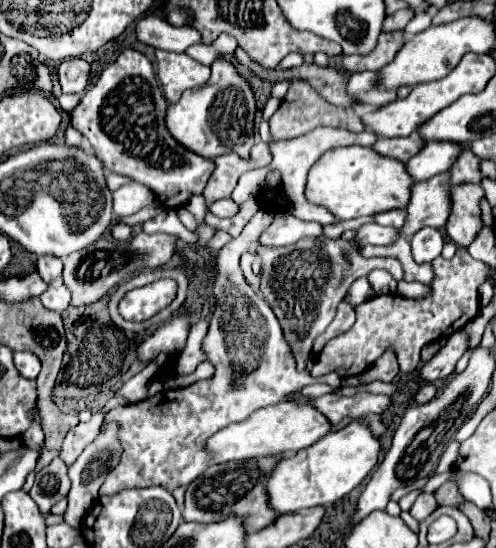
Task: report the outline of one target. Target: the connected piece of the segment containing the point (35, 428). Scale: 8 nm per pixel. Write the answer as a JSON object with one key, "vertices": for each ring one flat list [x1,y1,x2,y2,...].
{"vertices":[[34,422,30,426,30,430,26,430,24,436,22,436,22,442,28,444,28,446,40,446,42,440,44,440,44,432,42,432,42,428,40,428,38,422]]}

